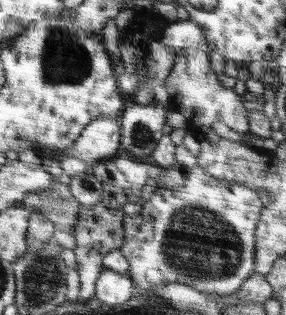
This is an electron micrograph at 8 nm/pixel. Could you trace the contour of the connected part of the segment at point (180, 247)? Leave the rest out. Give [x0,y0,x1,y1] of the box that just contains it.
[119,166,263,295]

